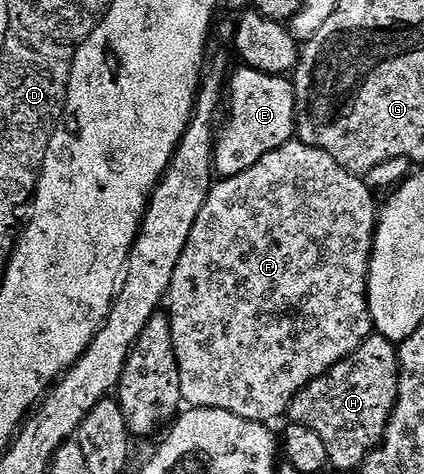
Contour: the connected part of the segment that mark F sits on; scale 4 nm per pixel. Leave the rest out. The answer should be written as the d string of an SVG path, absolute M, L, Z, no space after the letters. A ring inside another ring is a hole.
M294 138L288 140L283 146L279 146L279 150L271 150L271 154L263 154L263 158L259 158L259 162L255 162L255 166L251 166L251 170L243 170L243 174L227 176L218 179L214 183L209 190L207 202L203 202L203 210L199 210L199 218L195 218L195 226L191 226L191 234L187 238L187 246L179 258L179 266L175 266L175 274L171 278L171 286L167 297L167 315L171 322L171 334L173 335L173 345L177 355L177 380L181 383L181 398L186 405L195 408L218 408L224 412L238 415L239 418L272 422L271 420L275 419L276 416L281 416L288 410L289 403L292 402L293 395L296 392L303 391L312 380L317 380L320 376L322 379L339 361L347 359L374 331L373 319L369 317L369 298L367 293L369 291L369 259L373 253L373 235L377 229L379 200L377 204L372 190L364 184L365 182L362 177L356 176L353 172L348 172L343 166L339 166L339 162L335 162L335 158L331 158L331 154L327 154L316 144L302 144L300 139Z

